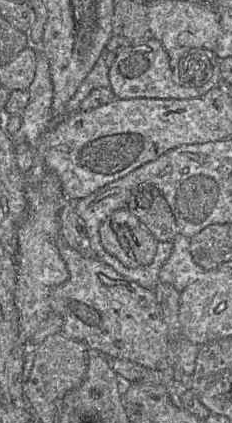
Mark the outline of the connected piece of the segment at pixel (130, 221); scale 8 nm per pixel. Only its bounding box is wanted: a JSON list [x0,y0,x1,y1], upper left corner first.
[99,210,158,268]

